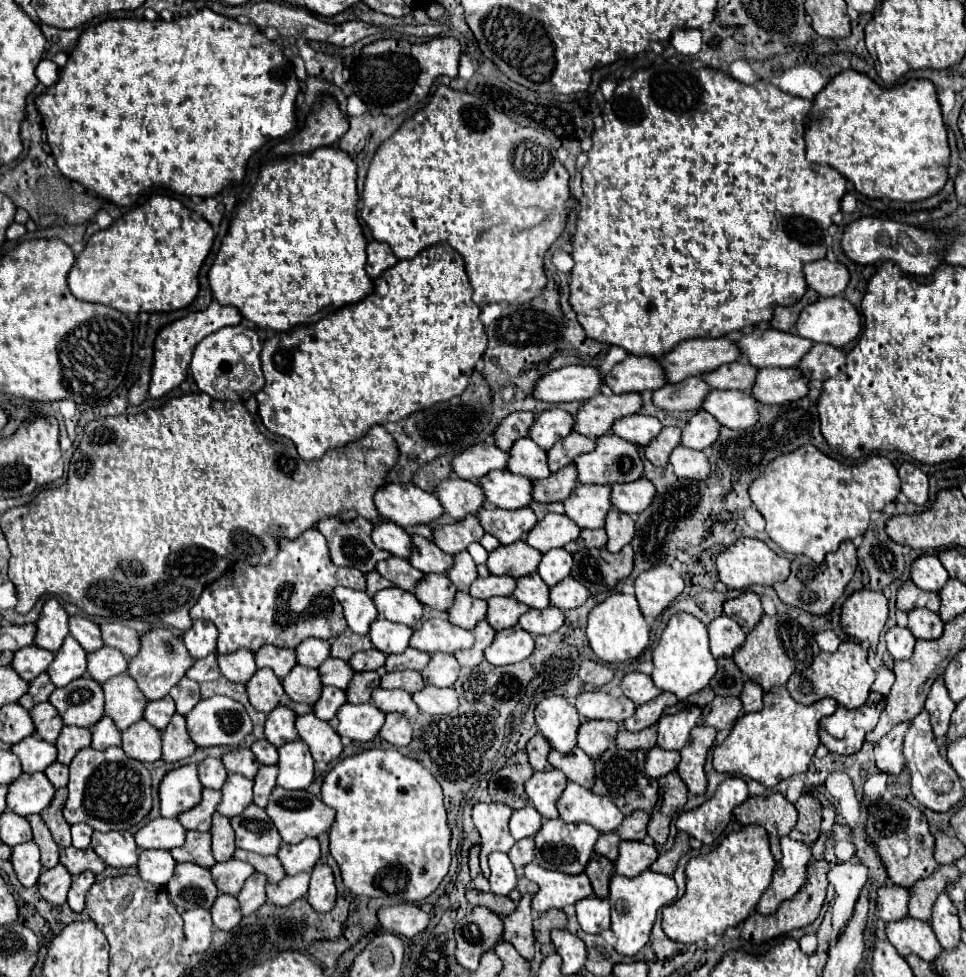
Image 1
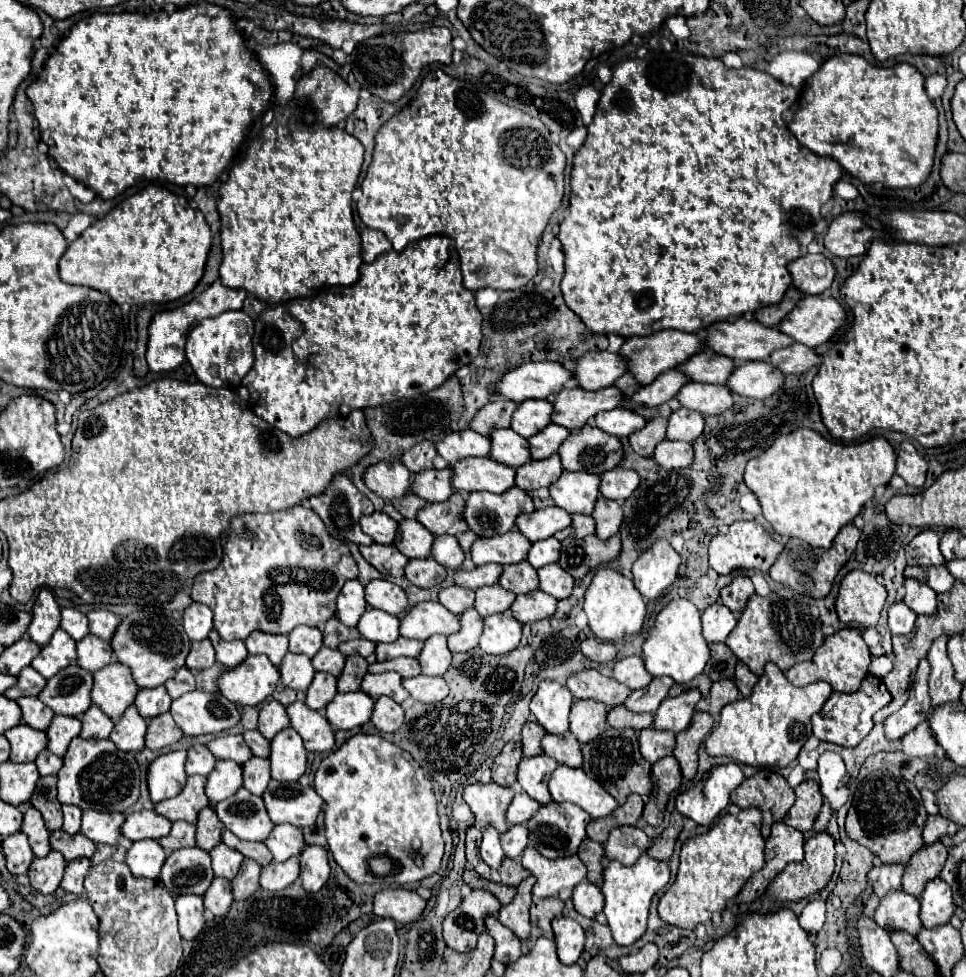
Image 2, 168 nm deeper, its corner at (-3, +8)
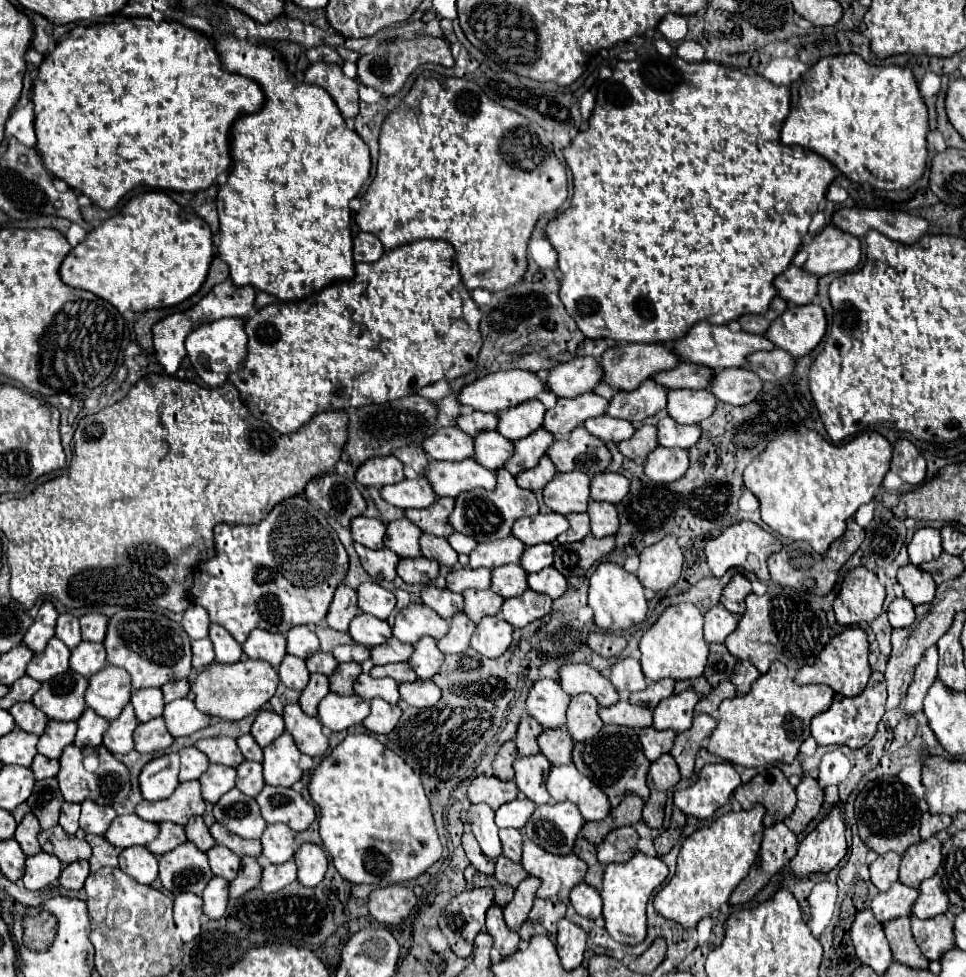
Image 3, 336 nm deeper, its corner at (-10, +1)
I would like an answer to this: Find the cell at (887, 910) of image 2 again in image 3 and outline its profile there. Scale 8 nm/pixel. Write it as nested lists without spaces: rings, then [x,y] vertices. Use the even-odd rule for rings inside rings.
[[[896,881],[896,883],[892,883],[892,887],[888,891],[878,893],[872,899],[870,909],[878,921],[888,921],[894,917],[910,915],[910,903],[914,903],[916,897],[918,897],[918,889]]]

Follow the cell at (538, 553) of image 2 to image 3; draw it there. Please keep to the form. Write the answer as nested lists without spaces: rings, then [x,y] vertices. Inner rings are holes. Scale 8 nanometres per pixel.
[[[550,543],[526,547],[520,557],[520,565],[524,567],[526,573],[536,573],[544,567],[550,567],[552,563],[554,563],[554,547]]]

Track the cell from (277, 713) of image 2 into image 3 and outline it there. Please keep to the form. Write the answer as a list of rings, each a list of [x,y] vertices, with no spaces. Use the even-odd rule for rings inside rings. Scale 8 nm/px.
[[[260,711],[252,723],[252,731],[250,735],[254,735],[254,741],[260,747],[270,745],[278,735],[284,733],[282,727],[282,717],[274,711]]]

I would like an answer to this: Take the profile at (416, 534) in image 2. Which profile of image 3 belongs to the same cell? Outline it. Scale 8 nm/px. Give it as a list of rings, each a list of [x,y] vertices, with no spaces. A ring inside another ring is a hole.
[[[408,519],[390,521],[386,525],[384,545],[402,559],[404,557],[418,557],[420,555],[418,535],[422,535],[422,531],[418,531],[418,527],[414,527],[414,523],[410,523]]]

